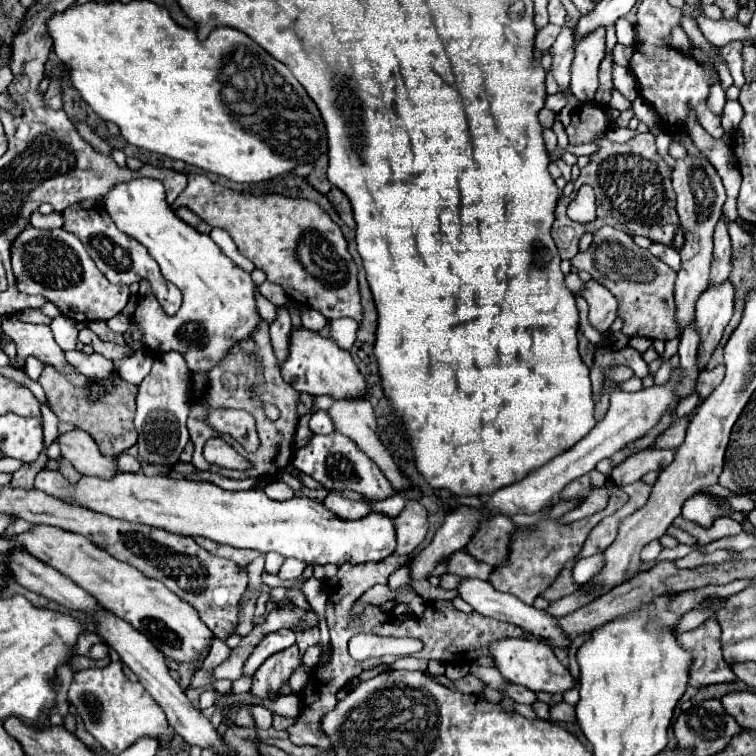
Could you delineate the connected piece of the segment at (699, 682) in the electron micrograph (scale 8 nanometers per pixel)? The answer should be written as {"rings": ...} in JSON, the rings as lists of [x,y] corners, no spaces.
{"rings":[[[709,619],[697,629],[679,635],[677,641],[691,651],[689,685],[699,689],[705,685],[735,681],[735,675],[721,653],[721,627],[717,619]]]}

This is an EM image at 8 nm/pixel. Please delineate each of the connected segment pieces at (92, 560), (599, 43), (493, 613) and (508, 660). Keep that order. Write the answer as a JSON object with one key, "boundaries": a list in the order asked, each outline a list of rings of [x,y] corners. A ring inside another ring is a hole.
{"boundaries":[[[[35,525],[31,531],[13,535],[9,539],[21,543],[27,553],[55,567],[59,573],[63,573],[79,587],[89,591],[93,597],[97,597],[97,601],[105,609],[111,609],[121,619],[129,621],[167,659],[179,663],[195,661],[199,655],[209,651],[213,633],[209,631],[209,627],[205,627],[205,623],[201,623],[197,611],[193,611],[189,603],[173,595],[159,581],[153,581],[145,577],[141,571],[113,559],[107,551],[99,551],[99,547],[89,543],[89,539],[71,531],[63,531],[59,527],[45,527],[45,525]]],[[[599,27],[589,35],[583,35],[575,49],[571,65],[571,93],[579,101],[593,99],[599,87],[599,63],[605,57],[605,29]]],[[[463,579],[461,587],[459,587],[459,593],[461,593],[461,599],[465,599],[477,613],[485,615],[485,617],[493,617],[493,619],[499,619],[499,621],[505,621],[505,623],[511,623],[511,625],[517,625],[521,627],[523,631],[531,633],[535,639],[541,639],[541,641],[547,641],[549,645],[553,643],[555,649],[567,649],[569,647],[569,639],[565,639],[565,631],[559,627],[559,621],[549,615],[547,611],[539,611],[531,605],[525,605],[523,601],[519,601],[515,595],[509,595],[509,593],[499,593],[495,591],[495,587],[487,581],[479,581],[479,579]]],[[[501,639],[497,643],[491,643],[491,655],[495,659],[497,669],[501,671],[501,675],[507,681],[511,681],[515,685],[523,685],[535,693],[545,691],[545,693],[563,695],[565,691],[569,691],[577,685],[577,679],[569,673],[569,669],[565,665],[559,663],[553,649],[545,643],[531,641],[531,639]]]]}

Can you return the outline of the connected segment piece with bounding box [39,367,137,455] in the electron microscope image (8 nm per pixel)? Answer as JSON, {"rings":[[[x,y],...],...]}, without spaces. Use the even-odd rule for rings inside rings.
{"rings":[[[53,367],[43,369],[43,375],[39,377],[39,383],[41,383],[41,387],[45,389],[45,393],[49,397],[51,411],[61,421],[69,421],[69,423],[77,425],[79,429],[87,431],[105,455],[119,455],[119,453],[127,451],[129,447],[133,447],[137,443],[137,431],[135,431],[135,425],[133,425],[137,387],[131,385],[131,383],[123,383],[119,379],[119,375],[113,375],[105,381],[95,381],[91,385],[91,389],[93,389],[91,401],[85,399],[83,391],[73,387],[67,381],[67,377],[61,375]]]}

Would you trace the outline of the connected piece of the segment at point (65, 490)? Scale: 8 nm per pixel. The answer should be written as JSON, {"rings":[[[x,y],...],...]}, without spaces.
{"rings":[[[53,469],[39,471],[35,489],[61,501],[75,497],[79,505],[115,519],[153,525],[177,535],[201,535],[239,549],[257,549],[261,553],[275,551],[283,557],[305,561],[307,565],[379,563],[393,555],[397,545],[393,519],[385,513],[371,511],[361,519],[345,521],[317,499],[295,495],[291,501],[273,501],[263,489],[225,491],[213,483],[147,477],[143,473],[119,473],[111,481],[81,477],[77,485],[71,485]]]}

